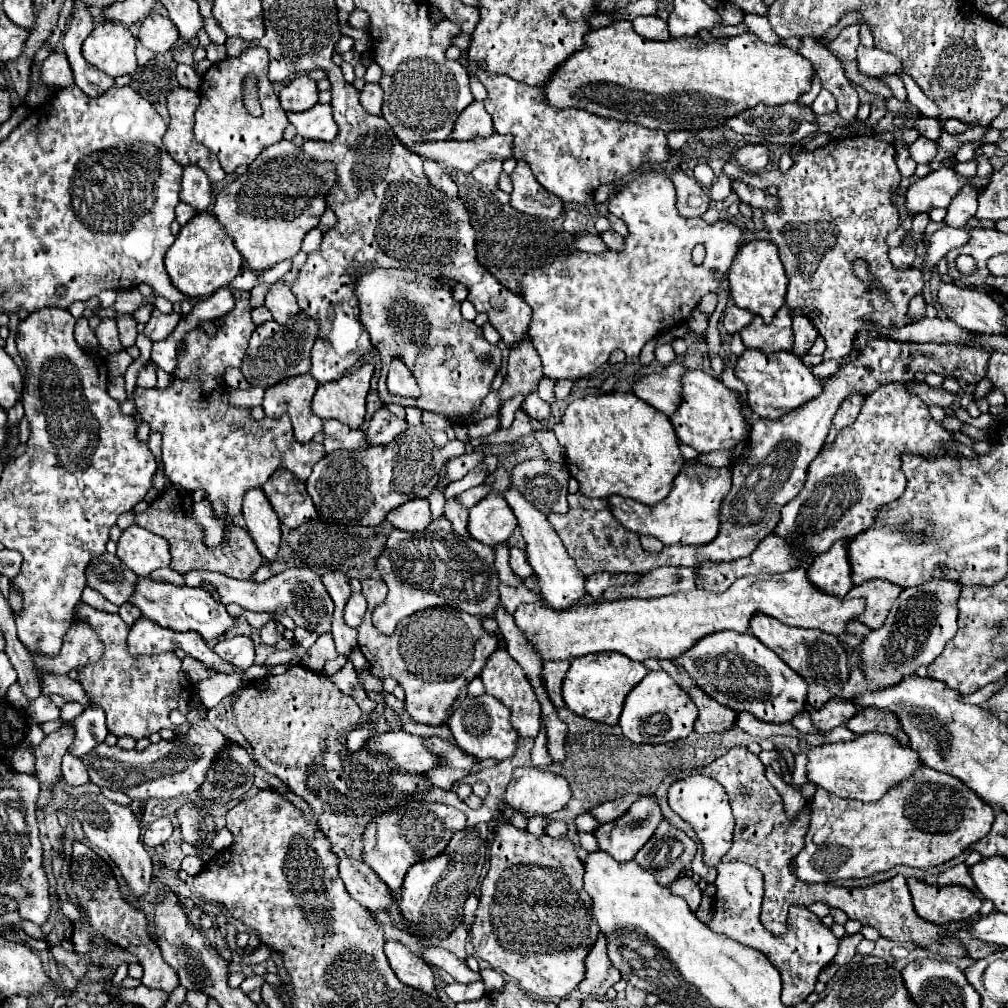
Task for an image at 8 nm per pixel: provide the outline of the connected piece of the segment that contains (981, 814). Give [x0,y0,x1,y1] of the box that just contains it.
[796,766,994,882]

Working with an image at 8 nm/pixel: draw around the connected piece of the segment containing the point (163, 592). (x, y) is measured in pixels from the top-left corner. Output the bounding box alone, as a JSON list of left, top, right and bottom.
[130,578,236,642]

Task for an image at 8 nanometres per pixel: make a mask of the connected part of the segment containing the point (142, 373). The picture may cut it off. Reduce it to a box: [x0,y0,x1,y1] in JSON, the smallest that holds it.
[136,360,156,388]

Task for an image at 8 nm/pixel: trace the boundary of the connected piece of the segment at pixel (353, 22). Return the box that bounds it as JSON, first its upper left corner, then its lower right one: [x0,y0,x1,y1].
[349,8,370,30]

